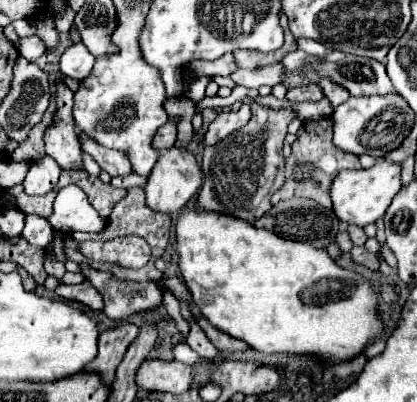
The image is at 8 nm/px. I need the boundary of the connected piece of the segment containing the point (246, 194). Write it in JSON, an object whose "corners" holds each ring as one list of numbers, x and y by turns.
{"corners":[[252,103,252,119,240,131,234,131,220,143,204,147,202,173,204,183,198,195,198,207,220,211,246,221,256,221,270,211,270,197,284,185,284,155,282,141,288,123,296,117,294,111,274,111]]}

